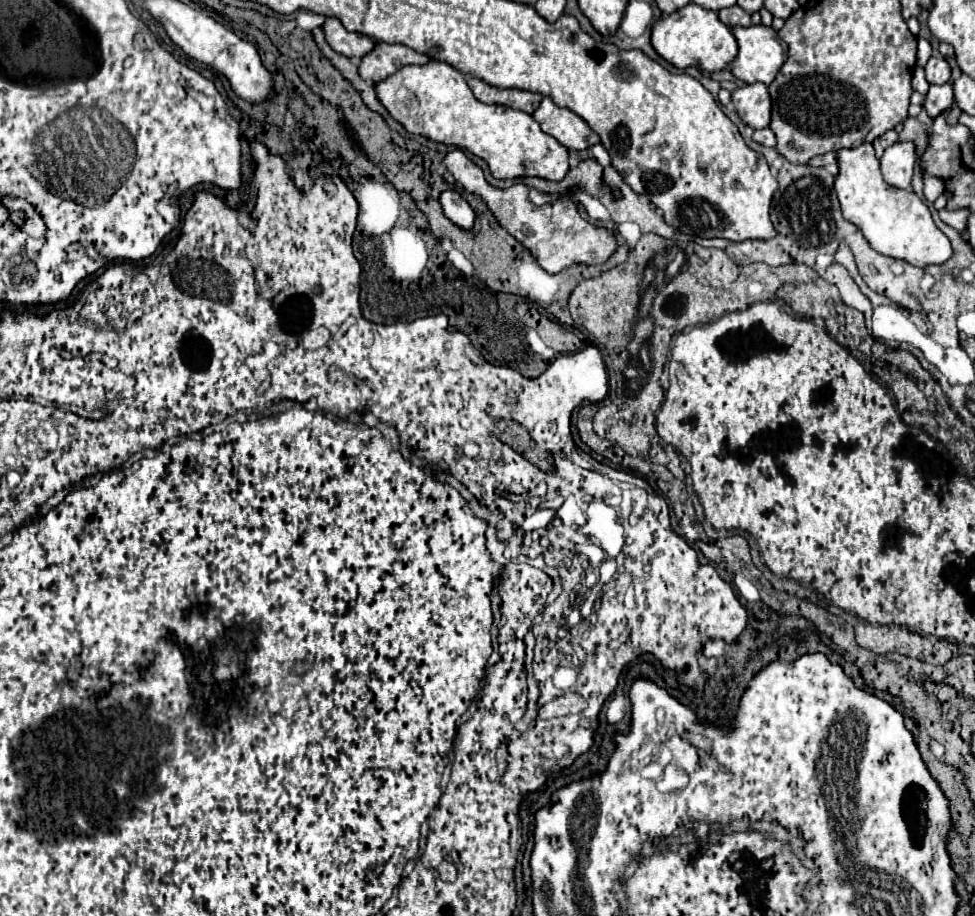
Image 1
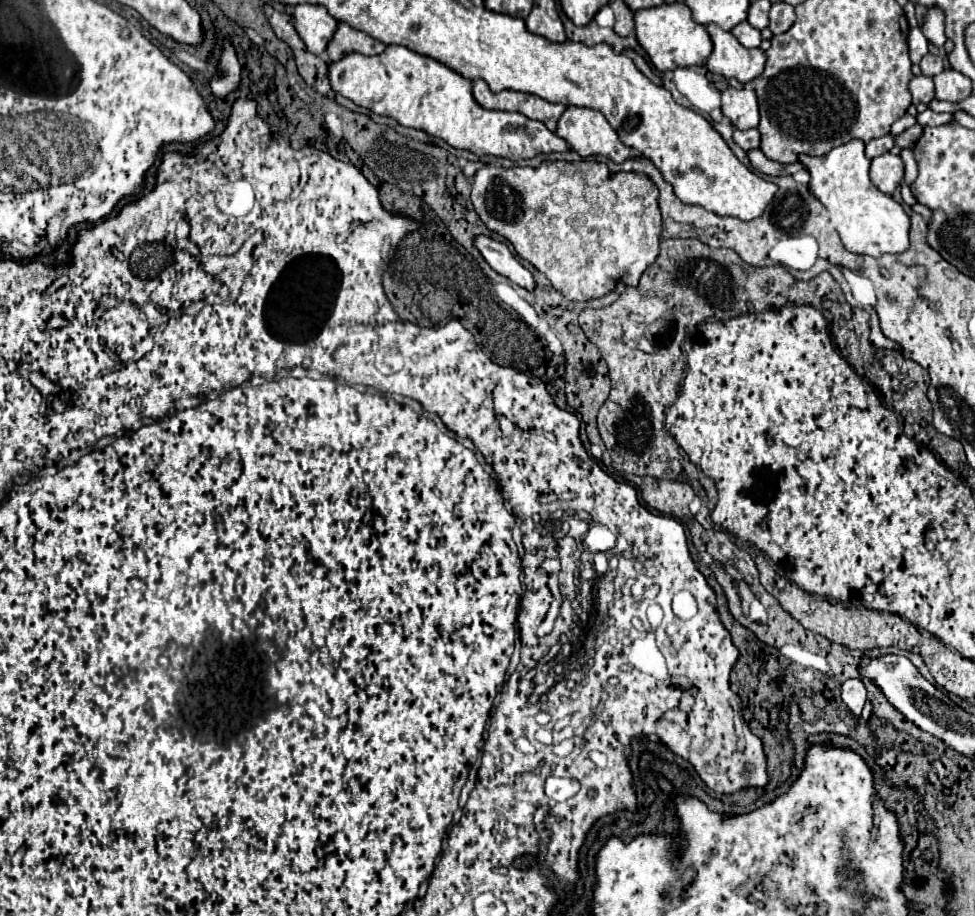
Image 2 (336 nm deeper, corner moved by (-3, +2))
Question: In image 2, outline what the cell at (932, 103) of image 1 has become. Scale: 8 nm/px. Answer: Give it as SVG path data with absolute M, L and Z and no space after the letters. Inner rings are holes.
M916 75L910 79L908 83L910 95L912 95L912 103L928 103L934 99L934 81L926 75Z

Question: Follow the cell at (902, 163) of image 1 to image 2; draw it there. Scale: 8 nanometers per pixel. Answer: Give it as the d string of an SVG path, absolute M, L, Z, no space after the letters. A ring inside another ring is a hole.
M884 153L876 159L872 159L870 165L870 181L886 195L892 195L892 191L900 185L904 179L904 163L900 155Z

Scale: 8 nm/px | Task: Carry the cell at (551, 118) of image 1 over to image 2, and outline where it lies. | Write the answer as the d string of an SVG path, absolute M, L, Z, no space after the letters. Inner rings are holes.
M568 107L558 121L556 135L562 137L580 157L602 155L614 163L624 163L632 157L632 149L618 139L618 133L610 127L606 117L594 109Z

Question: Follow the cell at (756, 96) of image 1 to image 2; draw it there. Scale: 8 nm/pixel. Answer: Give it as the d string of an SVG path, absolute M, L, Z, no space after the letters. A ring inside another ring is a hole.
M748 85L744 89L728 87L722 91L722 113L732 121L736 129L758 127L758 103L754 89Z

